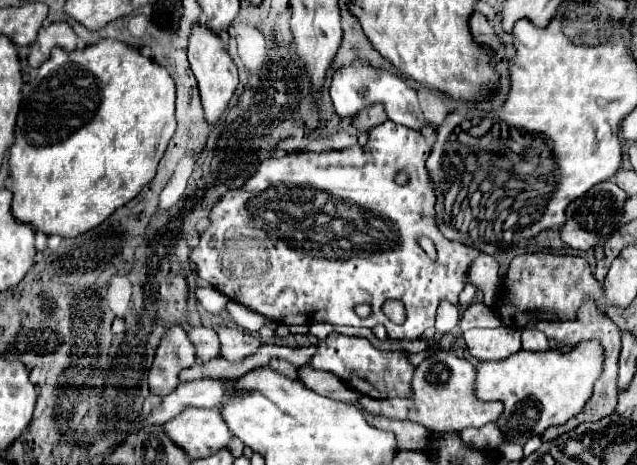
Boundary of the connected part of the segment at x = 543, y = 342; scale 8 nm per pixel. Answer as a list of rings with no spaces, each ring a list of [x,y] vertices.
[[[525,330],[523,348],[525,350],[549,350],[549,338],[541,330]]]

